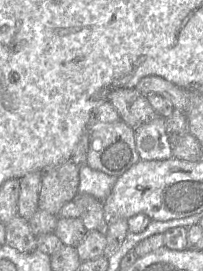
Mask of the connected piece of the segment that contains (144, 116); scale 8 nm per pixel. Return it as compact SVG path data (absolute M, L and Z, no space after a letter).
M116 88L108 94L106 100L116 109L121 121L133 129L160 117L150 106L146 96L135 88Z

